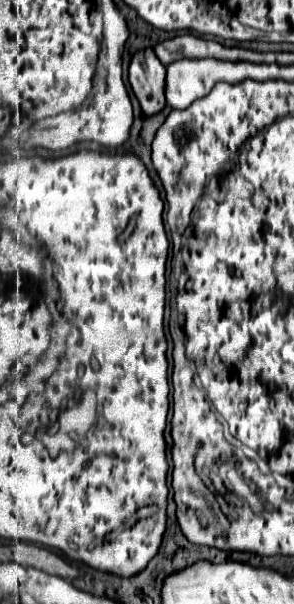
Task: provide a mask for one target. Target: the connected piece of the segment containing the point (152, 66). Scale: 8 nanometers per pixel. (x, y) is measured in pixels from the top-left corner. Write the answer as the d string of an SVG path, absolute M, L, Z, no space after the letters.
M151 47L139 49L129 65L129 83L145 115L155 115L165 107L165 65Z

